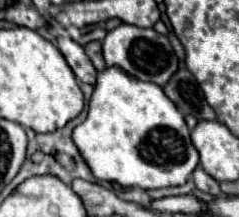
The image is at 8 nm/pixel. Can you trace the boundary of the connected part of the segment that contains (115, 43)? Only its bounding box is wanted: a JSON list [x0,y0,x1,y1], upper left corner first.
[105,24,177,86]

